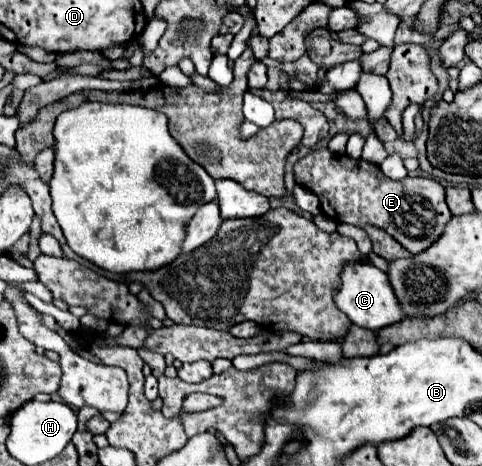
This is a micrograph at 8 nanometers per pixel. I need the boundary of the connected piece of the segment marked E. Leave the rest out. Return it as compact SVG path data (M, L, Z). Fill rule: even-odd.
M325 148L309 152L295 164L295 180L321 200L323 212L333 220L337 218L339 222L355 226L379 226L411 254L429 248L441 236L445 222L451 218L445 204L445 188L437 180L425 176L405 176L395 182L383 176L377 164L353 160L347 154L337 156Z

